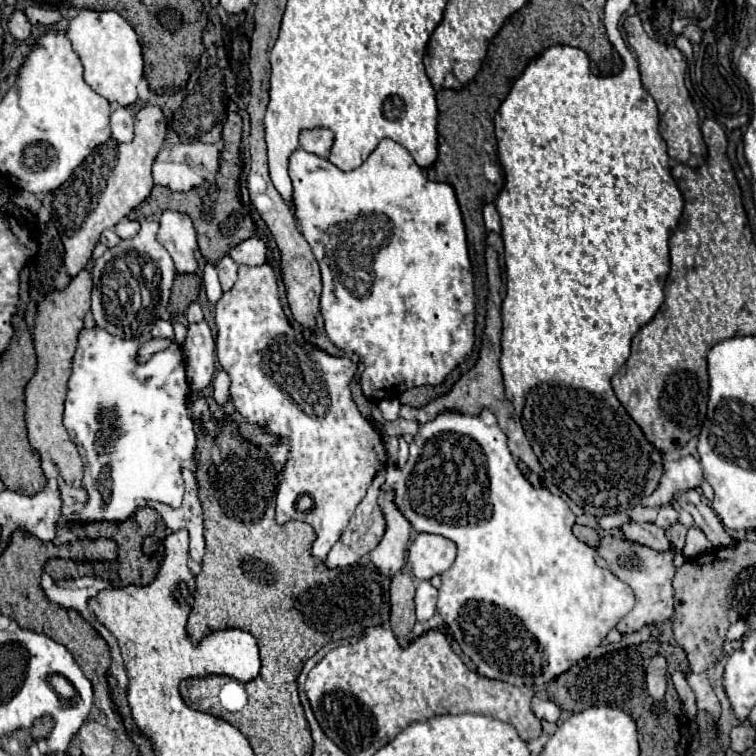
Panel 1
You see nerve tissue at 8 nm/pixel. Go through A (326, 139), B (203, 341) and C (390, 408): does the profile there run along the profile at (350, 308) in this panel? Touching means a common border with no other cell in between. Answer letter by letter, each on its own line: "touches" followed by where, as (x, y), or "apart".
A: touches (313, 153)
B: apart
C: touches (387, 398)

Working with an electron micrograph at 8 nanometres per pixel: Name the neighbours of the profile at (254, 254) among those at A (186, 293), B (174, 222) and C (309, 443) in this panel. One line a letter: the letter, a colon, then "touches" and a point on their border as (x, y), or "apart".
A: apart
B: apart
C: touches (252, 265)

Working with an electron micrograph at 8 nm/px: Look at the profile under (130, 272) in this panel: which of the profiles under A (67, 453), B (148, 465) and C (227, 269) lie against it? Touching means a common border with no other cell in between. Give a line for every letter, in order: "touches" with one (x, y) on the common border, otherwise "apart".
A: touches (91, 289)
B: touches (116, 335)
C: apart

